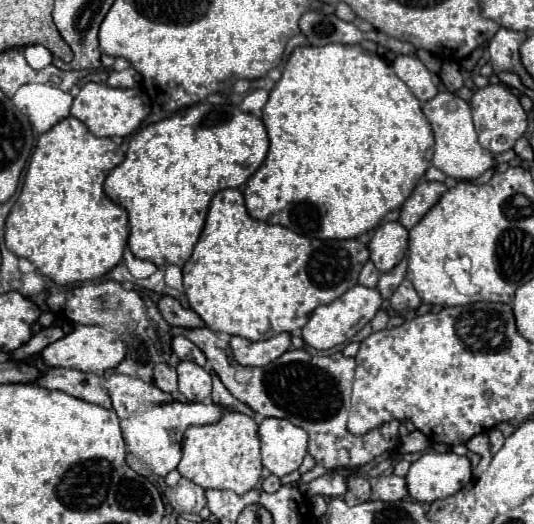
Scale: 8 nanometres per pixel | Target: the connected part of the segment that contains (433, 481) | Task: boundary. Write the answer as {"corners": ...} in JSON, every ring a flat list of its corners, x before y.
{"corners":[[425,452,405,476,409,494,419,502,435,502,459,492,471,480,471,462,453,452]]}

